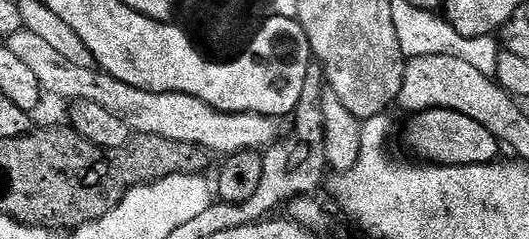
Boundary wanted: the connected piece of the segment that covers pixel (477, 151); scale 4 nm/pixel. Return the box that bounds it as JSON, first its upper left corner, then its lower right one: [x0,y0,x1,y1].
[406,109,500,165]

